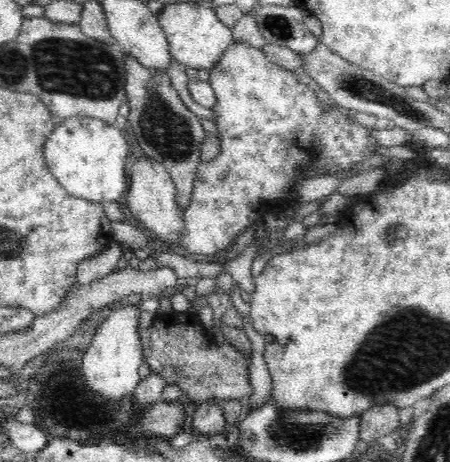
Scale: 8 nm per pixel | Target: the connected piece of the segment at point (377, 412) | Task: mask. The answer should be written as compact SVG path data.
M383 405L370 408L360 413L360 440L361 445L376 442L386 434L397 435L400 426L400 410L393 405Z

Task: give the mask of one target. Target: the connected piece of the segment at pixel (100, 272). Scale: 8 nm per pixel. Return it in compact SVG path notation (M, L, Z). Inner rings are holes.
M111 239L108 248L98 252L96 256L80 262L77 274L80 282L102 280L106 274L110 274L116 269L116 264L122 258L122 247L118 241Z

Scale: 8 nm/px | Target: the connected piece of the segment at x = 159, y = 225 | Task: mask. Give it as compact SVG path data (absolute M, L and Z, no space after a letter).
M141 156L136 160L131 173L130 188L126 201L134 220L143 228L148 228L155 238L162 242L176 242L180 238L180 232L184 230L184 207L176 201L176 187L171 174L159 162L154 162L149 156Z

